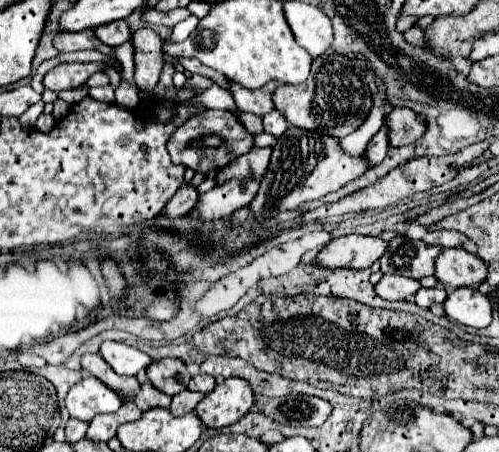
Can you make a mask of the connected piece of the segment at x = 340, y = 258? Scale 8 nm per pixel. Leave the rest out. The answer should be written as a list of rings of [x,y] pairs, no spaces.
[[[348,234],[334,238],[330,244],[326,244],[314,264],[322,268],[354,268],[364,270],[370,268],[386,250],[386,242],[376,236],[360,236],[360,234]]]

